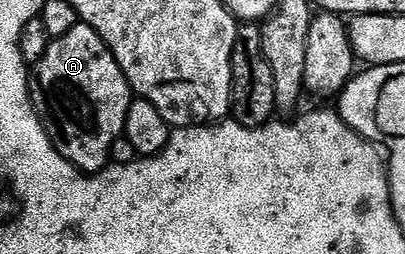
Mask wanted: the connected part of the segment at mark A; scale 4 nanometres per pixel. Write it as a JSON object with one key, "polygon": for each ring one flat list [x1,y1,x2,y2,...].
{"polygon":[[79,21,74,29,70,29,70,33,49,42,46,53,40,58,34,71,34,103,50,127,52,122,51,130,54,135,56,130,55,138,59,140,56,143,56,152,66,162,75,165,81,173,95,173,109,166,112,146,116,139,123,136,126,113,133,98,134,92,129,87,128,78,122,73,114,53,110,53,110,49,102,41,102,37,98,37,93,27]]}

